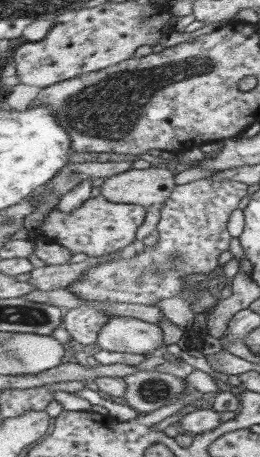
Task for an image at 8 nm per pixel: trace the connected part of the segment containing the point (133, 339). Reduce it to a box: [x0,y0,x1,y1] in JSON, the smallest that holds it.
[98,315,164,356]

